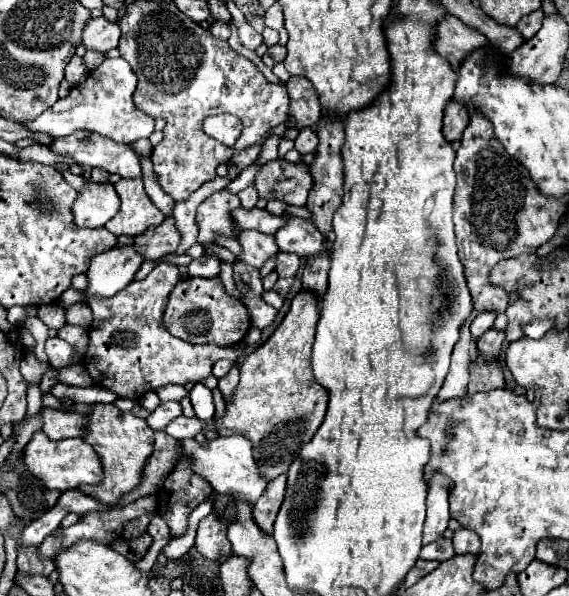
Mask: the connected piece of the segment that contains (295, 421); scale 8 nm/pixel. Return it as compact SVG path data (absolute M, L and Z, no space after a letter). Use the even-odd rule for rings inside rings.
M299 292L271 338L243 360L241 382L227 400L225 416L215 418L215 432L219 436L241 434L251 440L253 458L265 480L273 480L289 470L289 464L297 458L301 446L315 436L327 412L327 390L317 386L311 372L311 346L317 320L319 302L311 292Z

